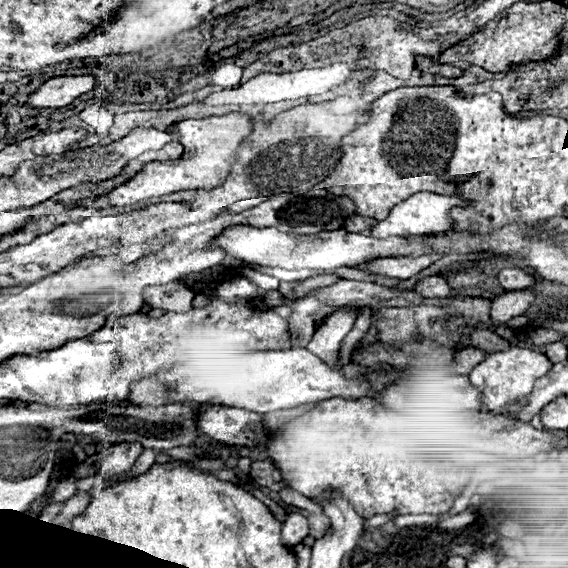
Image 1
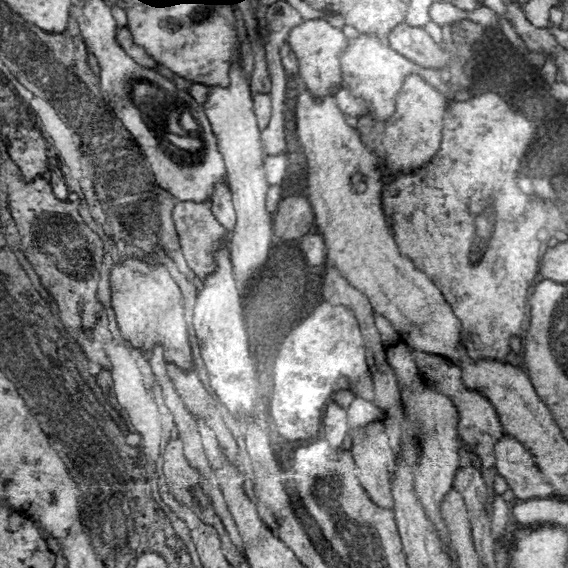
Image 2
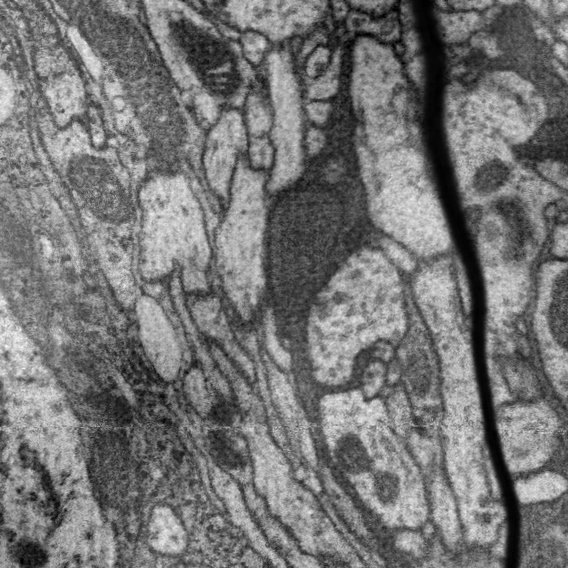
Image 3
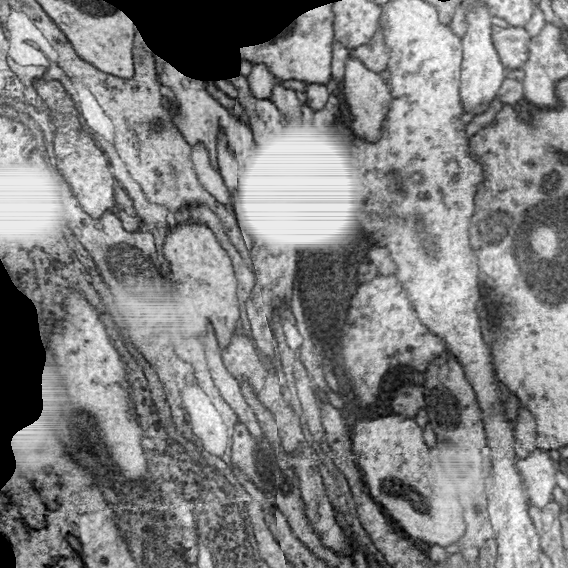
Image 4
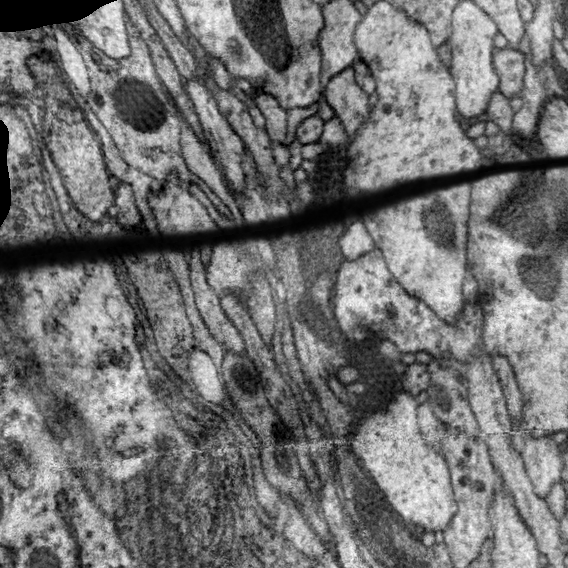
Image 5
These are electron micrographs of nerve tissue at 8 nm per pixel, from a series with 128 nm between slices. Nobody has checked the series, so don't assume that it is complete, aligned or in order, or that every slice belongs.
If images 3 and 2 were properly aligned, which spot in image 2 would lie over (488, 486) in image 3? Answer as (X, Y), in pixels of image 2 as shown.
(465, 525)

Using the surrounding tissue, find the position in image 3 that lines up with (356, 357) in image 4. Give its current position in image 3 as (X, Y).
(331, 327)

